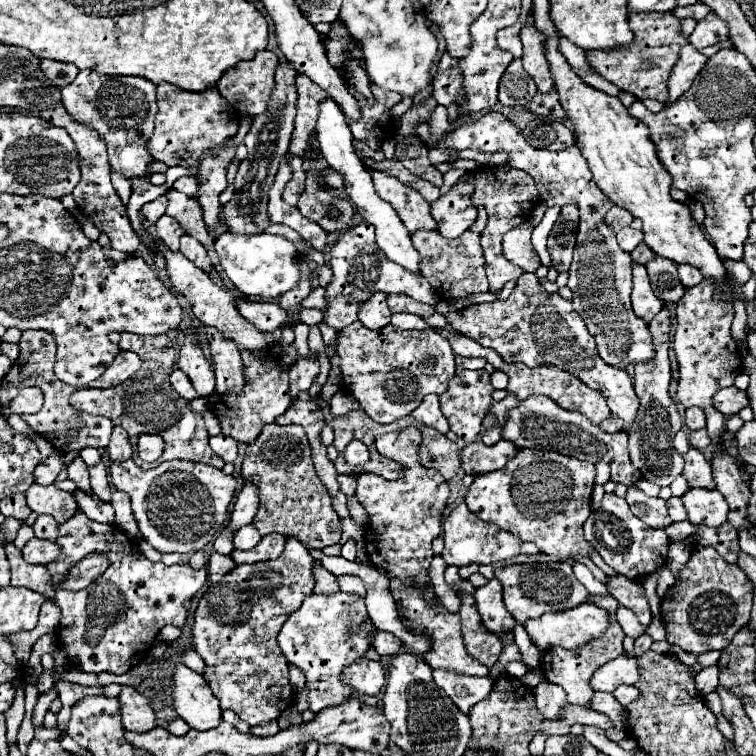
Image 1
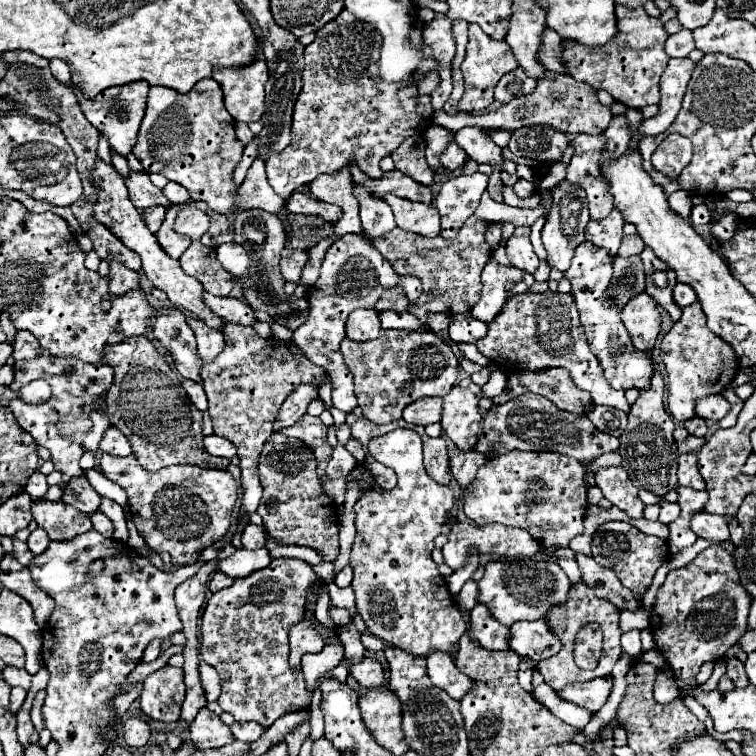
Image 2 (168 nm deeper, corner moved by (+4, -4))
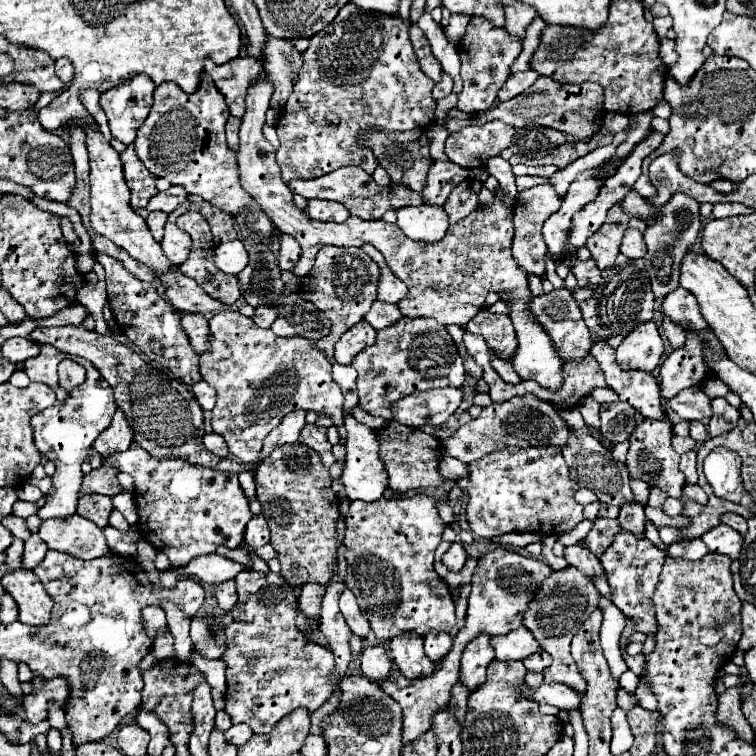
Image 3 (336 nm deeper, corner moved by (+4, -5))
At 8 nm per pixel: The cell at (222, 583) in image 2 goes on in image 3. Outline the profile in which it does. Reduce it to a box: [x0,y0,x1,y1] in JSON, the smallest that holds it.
[216,580,236,610]

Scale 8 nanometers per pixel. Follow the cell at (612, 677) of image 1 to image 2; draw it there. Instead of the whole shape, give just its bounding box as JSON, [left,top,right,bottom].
[558,677,612,713]

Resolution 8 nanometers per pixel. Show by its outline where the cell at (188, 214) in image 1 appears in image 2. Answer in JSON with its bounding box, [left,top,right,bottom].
[124,171,168,209]

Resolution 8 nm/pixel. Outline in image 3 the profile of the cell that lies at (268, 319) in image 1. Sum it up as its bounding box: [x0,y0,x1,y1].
[162,266,222,314]

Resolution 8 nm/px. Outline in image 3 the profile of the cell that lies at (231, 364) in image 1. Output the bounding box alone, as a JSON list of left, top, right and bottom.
[182,314,210,354]

